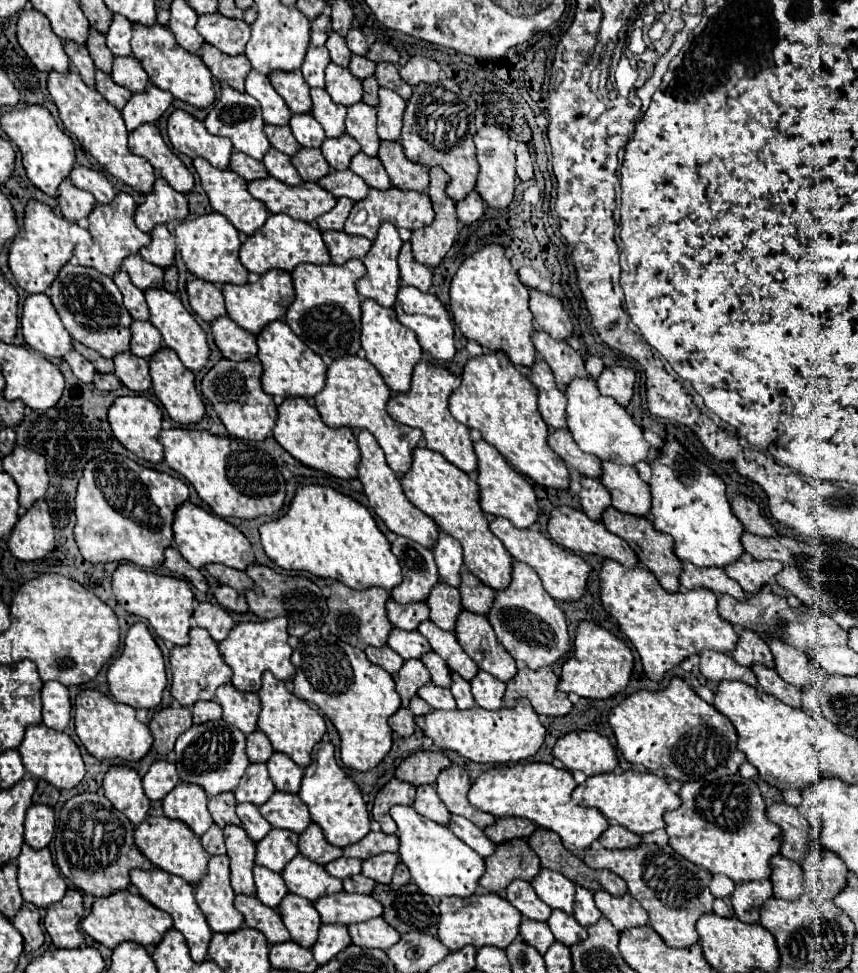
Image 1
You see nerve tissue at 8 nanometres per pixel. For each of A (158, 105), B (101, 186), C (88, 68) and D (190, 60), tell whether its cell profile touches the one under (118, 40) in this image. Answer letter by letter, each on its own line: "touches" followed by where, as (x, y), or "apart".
A: apart
B: apart
C: apart
D: touches (131, 39)

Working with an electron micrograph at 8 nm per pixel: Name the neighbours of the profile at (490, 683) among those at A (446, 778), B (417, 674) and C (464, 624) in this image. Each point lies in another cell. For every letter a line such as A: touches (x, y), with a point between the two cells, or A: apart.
A: apart
B: apart
C: touches (493, 676)

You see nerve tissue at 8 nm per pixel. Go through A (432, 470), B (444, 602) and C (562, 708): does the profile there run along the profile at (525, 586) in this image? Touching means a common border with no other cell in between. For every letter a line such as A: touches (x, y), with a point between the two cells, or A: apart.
A: touches (510, 580)
B: apart
C: touches (538, 668)

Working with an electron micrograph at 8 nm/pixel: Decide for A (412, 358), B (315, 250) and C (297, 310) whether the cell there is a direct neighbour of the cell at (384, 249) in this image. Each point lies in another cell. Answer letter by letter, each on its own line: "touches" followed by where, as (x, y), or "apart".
A: touches (377, 303)
B: apart
C: touches (359, 279)

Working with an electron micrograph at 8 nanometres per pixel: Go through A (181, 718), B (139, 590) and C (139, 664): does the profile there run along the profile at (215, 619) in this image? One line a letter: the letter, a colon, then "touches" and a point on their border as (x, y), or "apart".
A: apart
B: touches (192, 614)
C: apart

